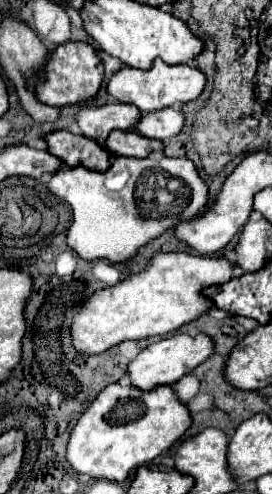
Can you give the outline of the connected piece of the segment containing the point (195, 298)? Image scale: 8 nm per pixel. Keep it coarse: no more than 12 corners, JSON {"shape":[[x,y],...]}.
{"shape":[[156,254],[146,270],[94,292],[72,322],[98,354],[164,336],[214,308],[230,282],[220,256]]}

